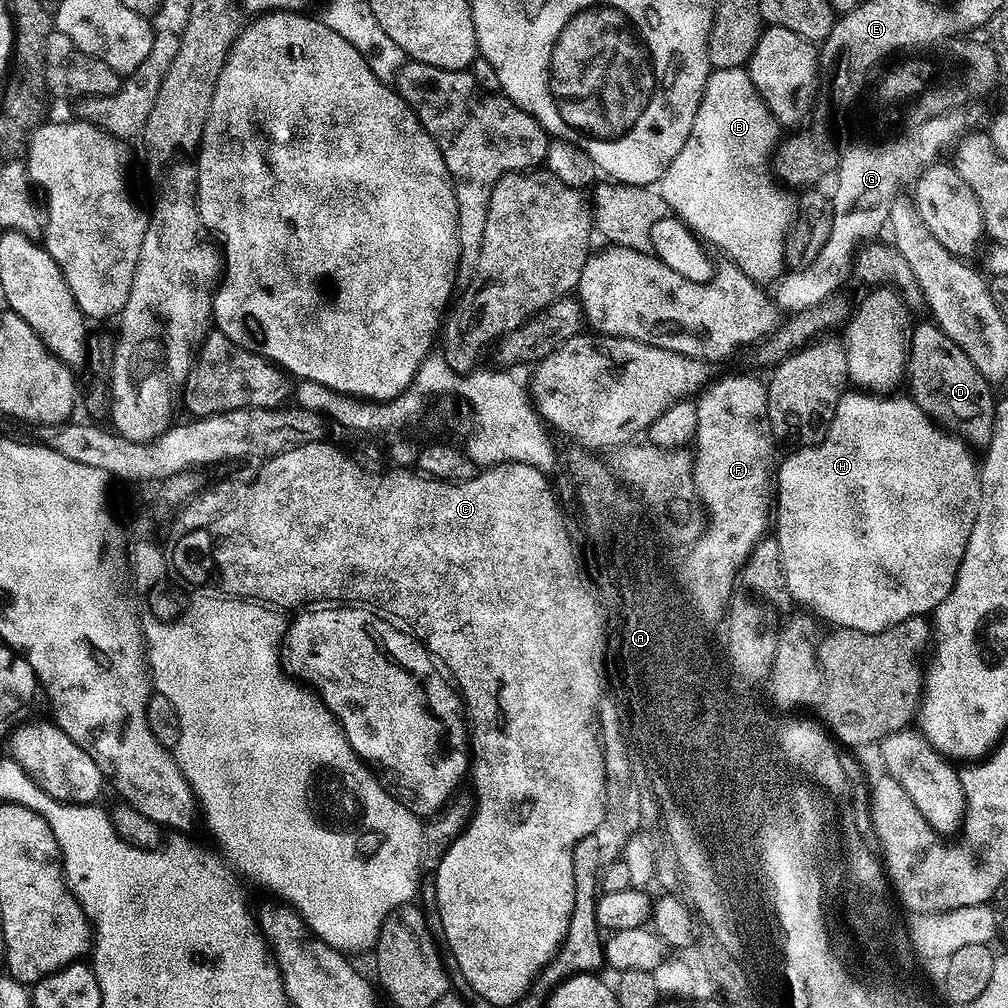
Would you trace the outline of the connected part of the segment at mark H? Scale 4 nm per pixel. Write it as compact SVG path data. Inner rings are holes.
M848 390L841 396L838 406L836 407L836 413L834 418L830 422L830 430L828 436L821 442L821 444L815 444L812 448L801 448L793 451L793 456L788 456L784 461L779 461L778 471L774 476L775 492L774 492L774 538L778 542L778 550L780 551L780 557L782 558L782 570L784 571L784 577L786 578L786 586L788 587L788 595L793 601L796 600L800 604L805 604L810 611L813 612L813 617L821 616L824 620L829 620L832 626L836 628L849 628L850 630L862 630L863 632L881 632L886 630L890 626L900 624L906 618L911 616L923 616L927 617L929 614L935 612L937 606L943 602L946 598L946 594L950 594L950 590L954 586L956 581L956 574L958 572L958 566L962 562L964 557L964 551L966 550L966 542L970 538L970 530L974 526L974 518L976 512L980 509L980 474L978 471L978 462L972 458L971 452L973 452L963 440L959 437L952 435L944 431L932 420L927 414L922 411L919 406L916 405L916 401L909 398L907 395L900 396L901 394L869 394L863 390Z

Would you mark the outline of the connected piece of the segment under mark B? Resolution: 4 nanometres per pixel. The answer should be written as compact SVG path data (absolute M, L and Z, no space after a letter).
M717 68L709 71L708 81L702 94L702 102L698 106L698 114L694 114L694 126L690 130L690 138L686 142L686 146L682 146L682 150L678 150L678 158L674 158L674 162L670 162L666 174L658 181L658 189L662 194L662 198L668 203L669 209L677 217L680 217L701 241L708 244L710 242L714 247L721 248L728 255L725 257L731 263L737 264L748 277L761 286L768 286L768 283L771 285L773 282L779 281L785 271L784 248L788 245L788 238L796 219L798 207L794 196L787 192L789 189L774 175L774 157L777 155L778 145L782 140L780 132L782 133L781 124L778 123L774 118L774 114L768 109L768 103L760 96L754 82L748 77L744 68Z

